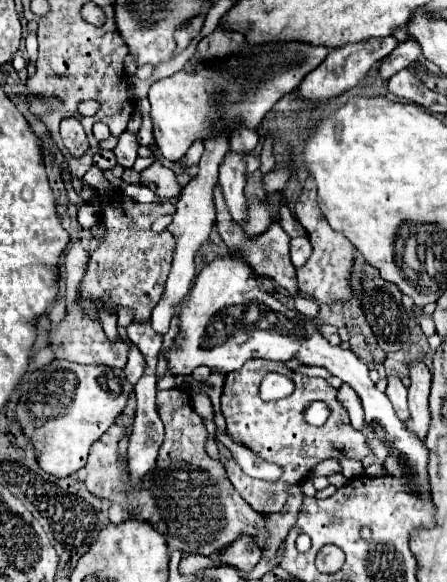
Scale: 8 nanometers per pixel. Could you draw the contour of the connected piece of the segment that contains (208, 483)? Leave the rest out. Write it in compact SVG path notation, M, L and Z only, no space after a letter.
M182 389L158 391L156 409L164 423L166 435L156 465L144 475L140 491L134 491L128 467L123 467L120 463L118 443L126 434L126 428L116 424L90 449L86 463L86 489L92 495L110 499L124 511L138 513L144 521L152 523L164 535L170 551L178 549L182 553L216 557L234 541L238 541L238 537L252 537L254 543L264 549L268 539L266 517L262 513L256 513L240 497L240 493L226 477L224 465L208 457L204 445L208 439L208 431L200 415L192 409L190 397Z

